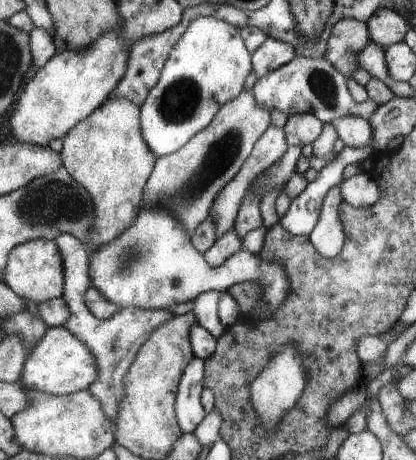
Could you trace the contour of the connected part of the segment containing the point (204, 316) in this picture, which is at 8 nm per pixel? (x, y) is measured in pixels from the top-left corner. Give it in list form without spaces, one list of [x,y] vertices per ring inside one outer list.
[[[217,290],[204,292],[196,299],[193,315],[197,323],[206,329],[216,340],[227,330],[219,317],[219,298],[221,293]]]

